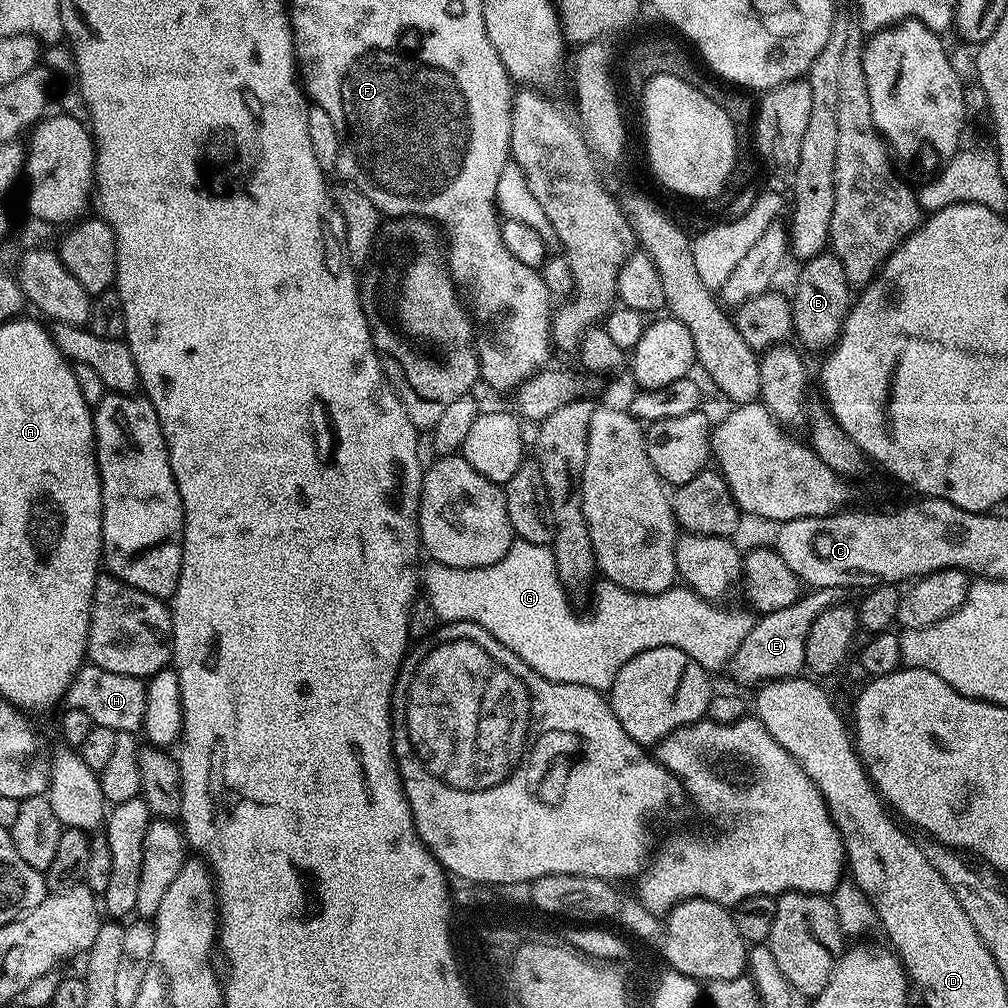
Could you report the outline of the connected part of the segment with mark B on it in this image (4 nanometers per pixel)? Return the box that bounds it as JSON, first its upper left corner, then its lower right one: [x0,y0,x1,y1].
[790,250,854,353]

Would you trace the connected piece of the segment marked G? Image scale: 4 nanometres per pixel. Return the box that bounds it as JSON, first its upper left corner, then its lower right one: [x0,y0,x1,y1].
[422,539,754,694]

